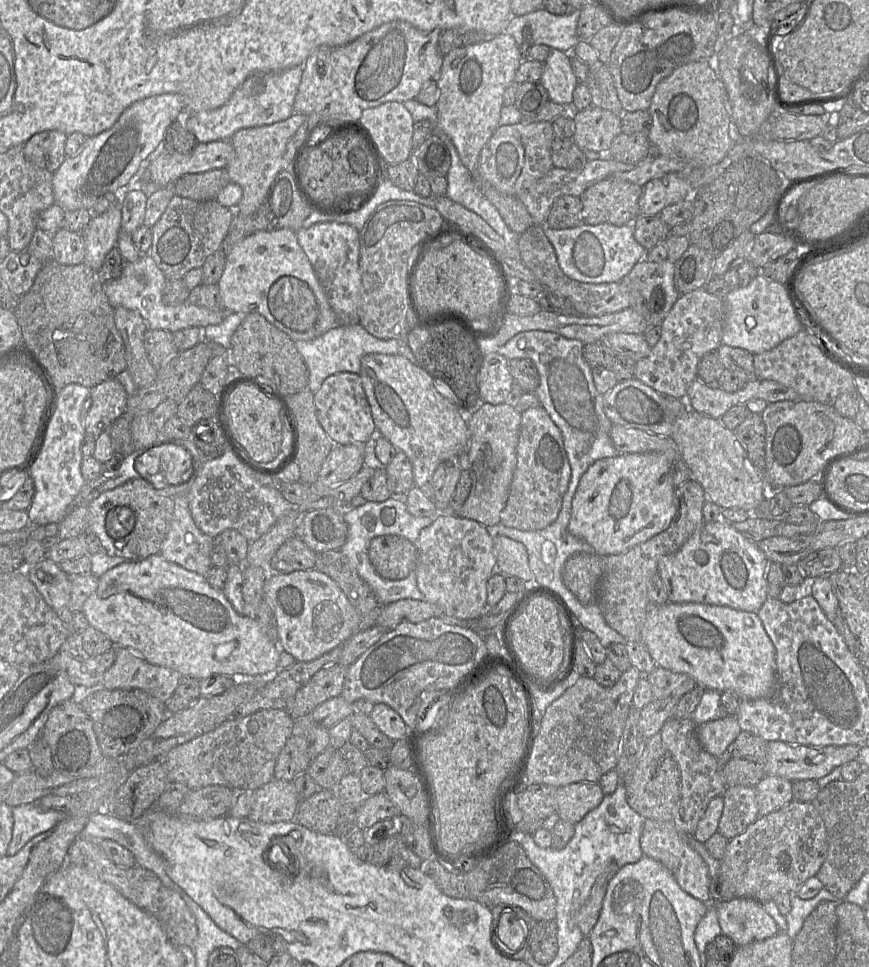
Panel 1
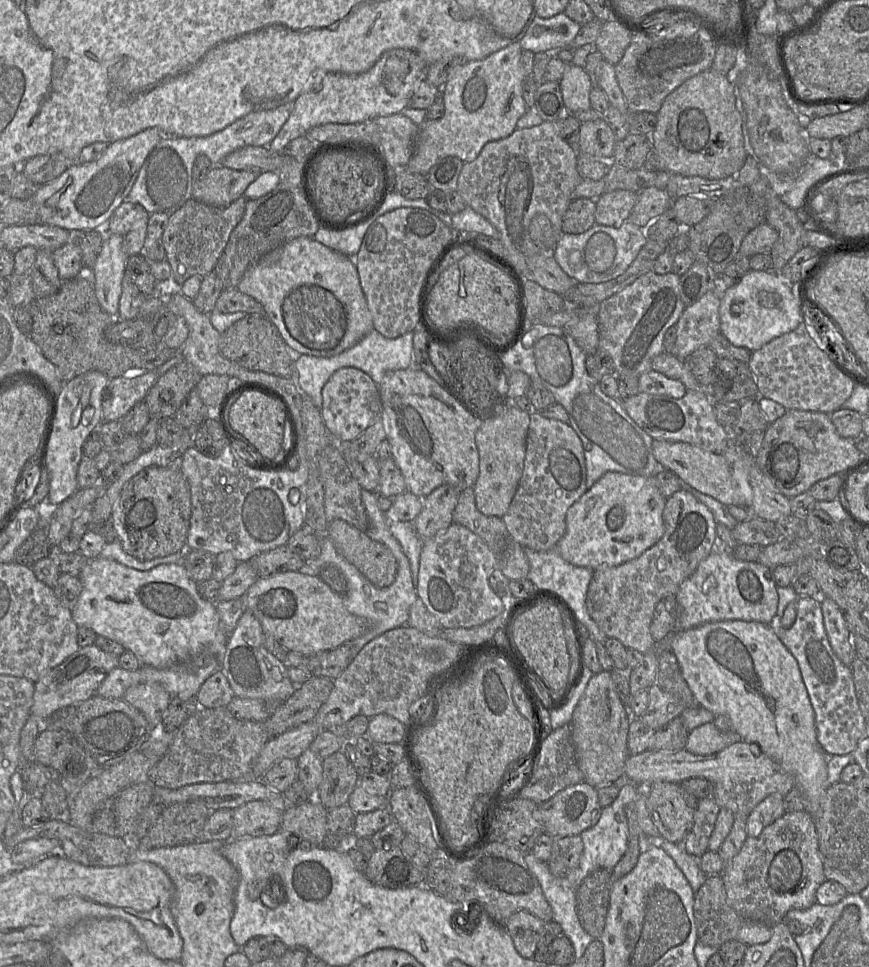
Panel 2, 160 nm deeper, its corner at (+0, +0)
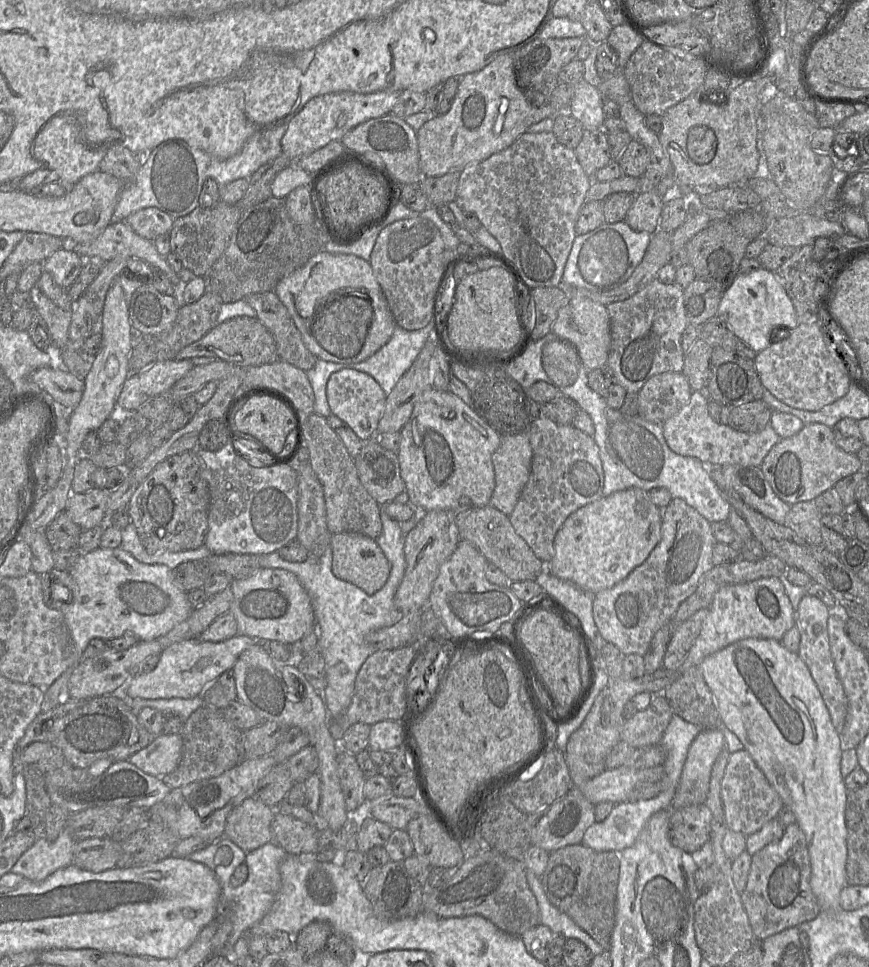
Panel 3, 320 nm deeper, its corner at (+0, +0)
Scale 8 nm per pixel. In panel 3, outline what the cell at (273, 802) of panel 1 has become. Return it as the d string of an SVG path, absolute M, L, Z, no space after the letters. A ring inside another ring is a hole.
M256 796L246 798L233 808L226 819L224 836L245 851L273 841L272 821L276 810Z

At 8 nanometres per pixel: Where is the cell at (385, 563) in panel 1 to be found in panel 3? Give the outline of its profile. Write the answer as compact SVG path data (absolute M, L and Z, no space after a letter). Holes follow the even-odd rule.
M354 532L336 533L331 538L332 571L344 581L373 595L385 585L390 575L390 563L375 539Z

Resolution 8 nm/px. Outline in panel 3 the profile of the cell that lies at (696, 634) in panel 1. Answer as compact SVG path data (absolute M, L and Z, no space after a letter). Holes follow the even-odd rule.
M747 638L707 656L699 669L713 695L722 726L741 741L780 796L783 806L791 809L797 825L804 833L811 866L810 886L820 909L841 909L841 891L848 886L845 823L847 789L840 772L841 740L808 667L798 654L788 651L780 641Z

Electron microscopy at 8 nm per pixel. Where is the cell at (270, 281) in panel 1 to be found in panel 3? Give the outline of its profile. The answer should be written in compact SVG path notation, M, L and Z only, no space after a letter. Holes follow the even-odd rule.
M325 249L281 279L275 294L287 308L307 349L318 359L359 363L382 348L397 324L368 260Z

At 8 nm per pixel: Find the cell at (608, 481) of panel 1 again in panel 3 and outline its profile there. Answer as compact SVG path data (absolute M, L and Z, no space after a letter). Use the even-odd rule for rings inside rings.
M629 488L603 496L571 513L559 528L554 539L554 556L546 563L552 575L596 594L613 587L641 565L661 539L662 509L649 498L648 491Z

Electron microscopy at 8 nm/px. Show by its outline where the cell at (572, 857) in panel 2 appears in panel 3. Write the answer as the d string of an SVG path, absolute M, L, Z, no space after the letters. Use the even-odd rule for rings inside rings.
M574 844L551 852L547 867L541 876L541 884L550 903L571 918L578 927L586 932L605 951L608 951L610 947L615 925L619 865L617 852L595 852L582 844Z

